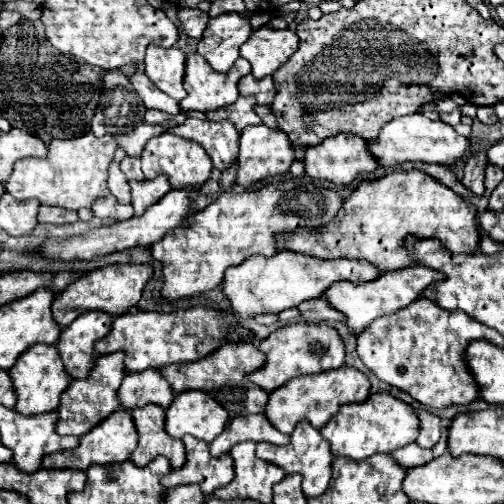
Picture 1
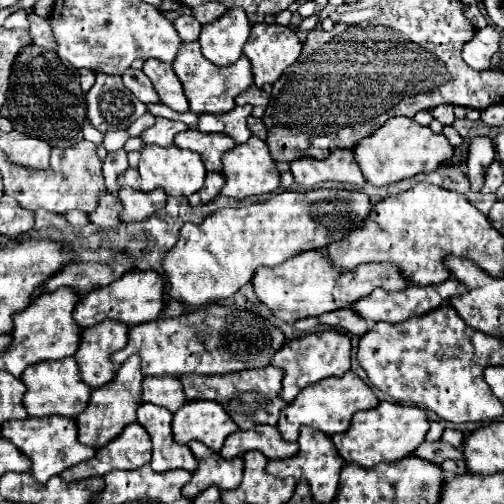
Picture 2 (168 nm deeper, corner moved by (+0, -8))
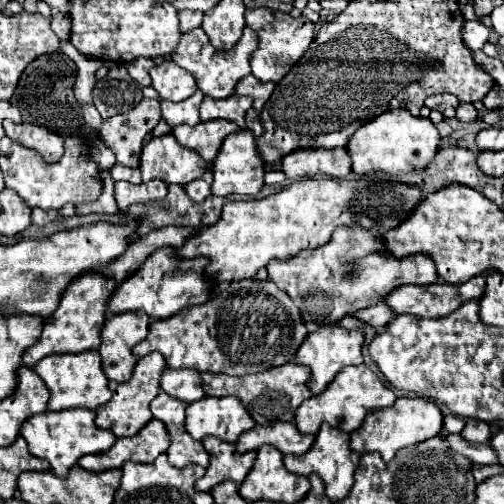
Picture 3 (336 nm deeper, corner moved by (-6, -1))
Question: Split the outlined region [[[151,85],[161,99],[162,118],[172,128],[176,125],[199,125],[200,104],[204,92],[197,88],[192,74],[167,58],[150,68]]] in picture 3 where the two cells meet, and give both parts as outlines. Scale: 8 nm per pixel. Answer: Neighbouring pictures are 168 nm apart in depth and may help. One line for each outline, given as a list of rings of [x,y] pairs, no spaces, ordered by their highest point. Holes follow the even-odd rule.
[[[169,58],[151,67],[149,73],[151,85],[161,100],[178,103],[189,99],[197,90],[192,74]]]
[[[197,88],[195,93],[178,103],[161,100],[161,113],[162,118],[172,128],[176,125],[199,125],[200,120],[200,104],[204,97],[204,92],[200,88]]]

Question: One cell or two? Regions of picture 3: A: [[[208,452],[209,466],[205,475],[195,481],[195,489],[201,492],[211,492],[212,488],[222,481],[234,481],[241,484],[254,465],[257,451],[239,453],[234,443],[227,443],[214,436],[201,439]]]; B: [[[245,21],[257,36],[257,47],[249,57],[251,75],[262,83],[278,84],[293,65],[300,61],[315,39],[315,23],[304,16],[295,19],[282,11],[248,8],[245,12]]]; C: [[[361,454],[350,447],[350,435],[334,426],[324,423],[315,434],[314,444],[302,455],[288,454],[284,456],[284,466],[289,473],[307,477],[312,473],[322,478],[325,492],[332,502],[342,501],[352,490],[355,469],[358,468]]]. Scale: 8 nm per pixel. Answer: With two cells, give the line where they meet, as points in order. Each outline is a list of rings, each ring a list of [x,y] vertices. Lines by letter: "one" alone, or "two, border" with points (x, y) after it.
A: one
B: one
C: one

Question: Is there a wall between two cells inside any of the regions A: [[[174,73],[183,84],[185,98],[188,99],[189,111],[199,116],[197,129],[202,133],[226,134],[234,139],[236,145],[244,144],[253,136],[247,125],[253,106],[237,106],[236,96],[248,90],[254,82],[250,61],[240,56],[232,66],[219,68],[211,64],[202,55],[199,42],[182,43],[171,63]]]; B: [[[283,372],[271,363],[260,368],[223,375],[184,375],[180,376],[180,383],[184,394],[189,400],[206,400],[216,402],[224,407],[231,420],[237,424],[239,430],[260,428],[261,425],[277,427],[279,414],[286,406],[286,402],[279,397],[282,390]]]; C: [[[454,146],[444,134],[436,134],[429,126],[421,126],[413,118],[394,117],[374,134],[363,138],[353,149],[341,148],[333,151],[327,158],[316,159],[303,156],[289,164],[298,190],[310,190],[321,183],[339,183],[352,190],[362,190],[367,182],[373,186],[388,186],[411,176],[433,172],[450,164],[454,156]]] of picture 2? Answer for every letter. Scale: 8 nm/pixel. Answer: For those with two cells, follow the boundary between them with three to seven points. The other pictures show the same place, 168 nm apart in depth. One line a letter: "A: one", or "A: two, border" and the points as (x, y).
A: two, border (236, 106), (222, 113), (203, 113), (199, 117)
B: one
C: two, border (353, 149), (355, 161), (367, 181)

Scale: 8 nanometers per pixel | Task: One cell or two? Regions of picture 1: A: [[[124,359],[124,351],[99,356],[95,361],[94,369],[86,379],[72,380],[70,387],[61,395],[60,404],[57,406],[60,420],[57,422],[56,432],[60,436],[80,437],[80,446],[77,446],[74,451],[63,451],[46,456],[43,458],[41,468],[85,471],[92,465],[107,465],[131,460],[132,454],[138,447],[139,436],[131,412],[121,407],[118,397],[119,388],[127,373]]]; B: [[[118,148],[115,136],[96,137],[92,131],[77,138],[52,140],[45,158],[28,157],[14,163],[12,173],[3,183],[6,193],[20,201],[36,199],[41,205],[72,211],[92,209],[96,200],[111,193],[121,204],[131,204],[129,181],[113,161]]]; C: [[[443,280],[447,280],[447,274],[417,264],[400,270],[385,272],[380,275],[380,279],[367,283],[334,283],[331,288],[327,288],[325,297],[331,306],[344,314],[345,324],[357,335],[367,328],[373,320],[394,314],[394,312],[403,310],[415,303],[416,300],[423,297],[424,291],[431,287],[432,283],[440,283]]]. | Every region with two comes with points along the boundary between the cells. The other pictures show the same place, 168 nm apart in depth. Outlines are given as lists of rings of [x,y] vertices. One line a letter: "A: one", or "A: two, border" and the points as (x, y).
A: two, border (120, 407), (100, 423), (80, 437)
B: two, border (112, 160), (107, 166), (106, 179), (110, 193)
C: one

